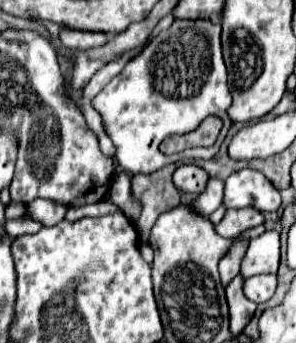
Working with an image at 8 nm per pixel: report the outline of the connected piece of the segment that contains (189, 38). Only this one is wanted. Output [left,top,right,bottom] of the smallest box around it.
[92,20,232,176]

